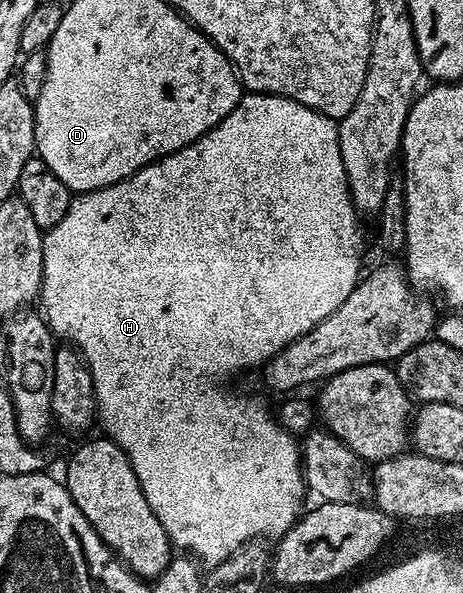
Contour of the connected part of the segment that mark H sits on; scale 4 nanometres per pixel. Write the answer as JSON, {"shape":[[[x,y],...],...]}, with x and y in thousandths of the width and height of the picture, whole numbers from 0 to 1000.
{"shape":[[[538,155],[523,160],[521,170],[512,175],[508,185],[499,185],[499,192],[490,192],[490,199],[482,199],[482,206],[473,206],[456,219],[447,219],[447,226],[438,226],[421,239],[413,239],[400,250],[391,250],[384,256],[371,256],[369,261],[356,263],[350,270],[339,270],[330,277],[309,280],[292,293],[283,293],[270,304],[248,307],[229,317],[207,317],[203,324],[177,324],[164,334],[151,336],[149,352],[136,368],[136,374],[127,374],[117,384],[104,386],[91,396],[93,408],[93,462],[89,464],[89,496],[86,504],[97,506],[97,523],[93,533],[104,545],[108,558],[117,568],[130,570],[134,575],[147,577],[156,585],[164,587],[175,600],[188,610],[188,617],[197,624],[197,637],[205,651],[205,664],[210,666],[210,691],[214,696],[216,720],[227,720],[225,734],[238,742],[246,742],[257,754],[274,766],[274,772],[283,779],[283,786],[292,793],[292,799],[300,806],[300,820],[309,826],[309,833],[317,840],[317,853],[326,853],[326,860],[335,860],[335,874],[343,874],[343,880],[352,887],[352,894],[361,894],[367,912],[384,926],[397,927],[410,939],[423,941],[438,948],[445,944],[451,954],[484,948],[495,938],[508,934],[518,922],[536,916],[538,911],[557,907],[605,907],[613,904],[620,892],[631,884],[641,882],[652,868],[650,841],[663,836],[659,821],[659,801],[650,796],[650,757],[646,742],[622,723],[607,715],[605,707],[596,700],[581,696],[581,688],[572,681],[562,681],[555,675],[469,675],[469,654],[460,649],[460,639],[467,634],[495,634],[501,627],[521,627],[527,621],[546,621],[570,617],[581,612],[583,604],[594,597],[603,597],[629,577],[637,577],[654,563],[663,563],[689,543],[698,543],[698,536],[706,536],[715,530],[724,530],[724,523],[732,523],[732,516],[741,516],[741,509],[749,509],[749,496],[758,496],[758,489],[767,489],[775,474],[782,470],[780,459],[780,430],[788,425],[788,398],[780,393],[780,371],[775,356],[762,344],[760,327],[754,324],[752,297],[743,290],[741,260],[732,253],[732,209],[730,204],[702,196],[693,189],[685,189],[676,182],[654,179],[646,172],[637,172],[618,162],[590,162],[581,155]]]}

